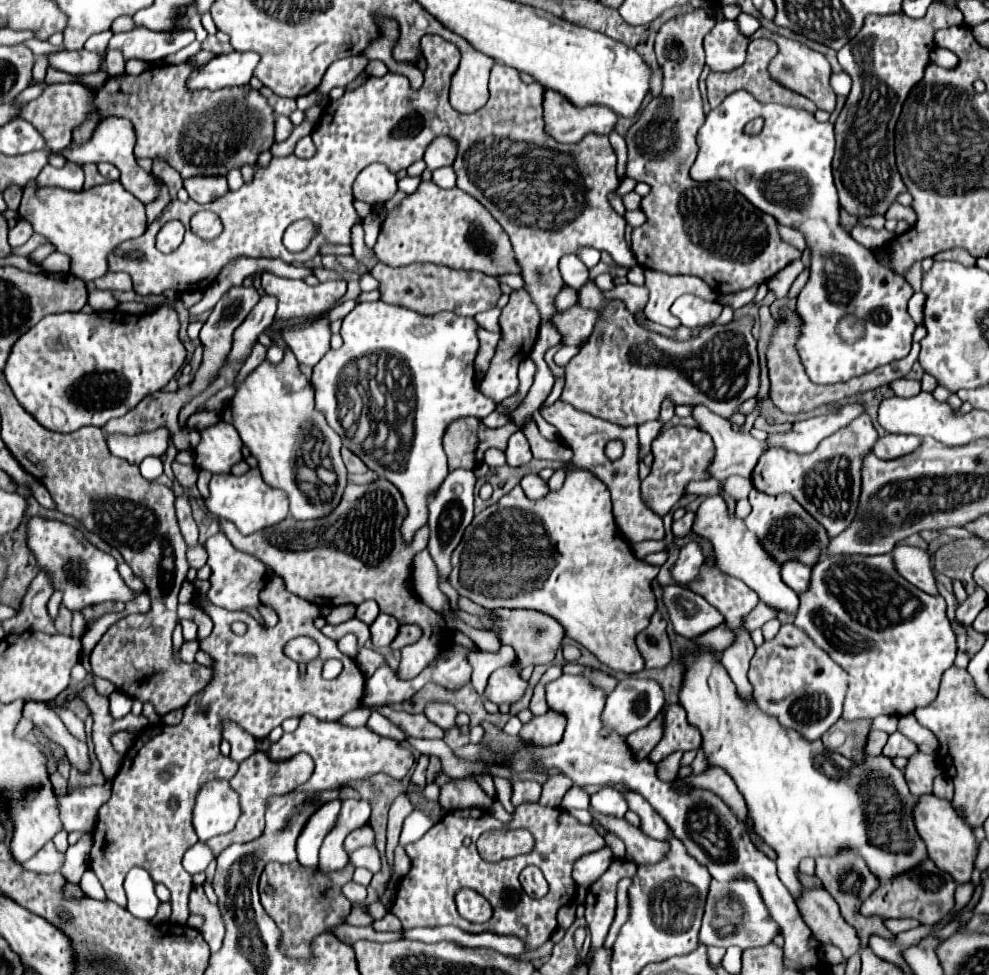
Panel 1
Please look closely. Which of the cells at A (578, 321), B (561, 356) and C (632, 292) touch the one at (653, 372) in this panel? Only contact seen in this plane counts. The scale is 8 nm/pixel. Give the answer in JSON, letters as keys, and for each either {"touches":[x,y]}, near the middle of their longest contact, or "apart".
{"A":{"touches":[595,319]},"B":{"touches":[571,358]},"C":{"touches":[620,299]}}

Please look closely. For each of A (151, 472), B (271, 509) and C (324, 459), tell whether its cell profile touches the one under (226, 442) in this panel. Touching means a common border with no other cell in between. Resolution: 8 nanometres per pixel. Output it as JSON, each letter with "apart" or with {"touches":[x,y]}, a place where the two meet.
{"A":"apart","B":{"touches":[221,472]},"C":{"touches":[234,428]}}

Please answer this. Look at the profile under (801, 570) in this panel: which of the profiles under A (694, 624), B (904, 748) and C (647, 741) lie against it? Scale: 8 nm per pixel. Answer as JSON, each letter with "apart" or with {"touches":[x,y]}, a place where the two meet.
{"A":"apart","B":"apart","C":"apart"}

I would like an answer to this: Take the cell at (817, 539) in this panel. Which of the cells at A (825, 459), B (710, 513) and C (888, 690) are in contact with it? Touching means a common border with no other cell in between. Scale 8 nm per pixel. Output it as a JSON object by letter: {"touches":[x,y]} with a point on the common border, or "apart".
{"A":{"touches":[799,504]},"B":{"touches":[760,543]},"C":{"touches":[817,557]}}

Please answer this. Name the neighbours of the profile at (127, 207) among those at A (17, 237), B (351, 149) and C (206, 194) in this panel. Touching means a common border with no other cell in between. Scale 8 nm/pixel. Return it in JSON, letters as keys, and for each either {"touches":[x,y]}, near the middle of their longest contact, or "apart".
{"A":{"touches":[29,224]},"B":{"touches":[121,243]},"C":"apart"}

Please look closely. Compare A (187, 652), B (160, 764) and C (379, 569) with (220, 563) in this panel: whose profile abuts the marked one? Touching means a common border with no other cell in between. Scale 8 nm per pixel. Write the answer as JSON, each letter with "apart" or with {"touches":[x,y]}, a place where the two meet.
{"A":"apart","B":{"touches":[220,606]},"C":{"touches":[245,552]}}

